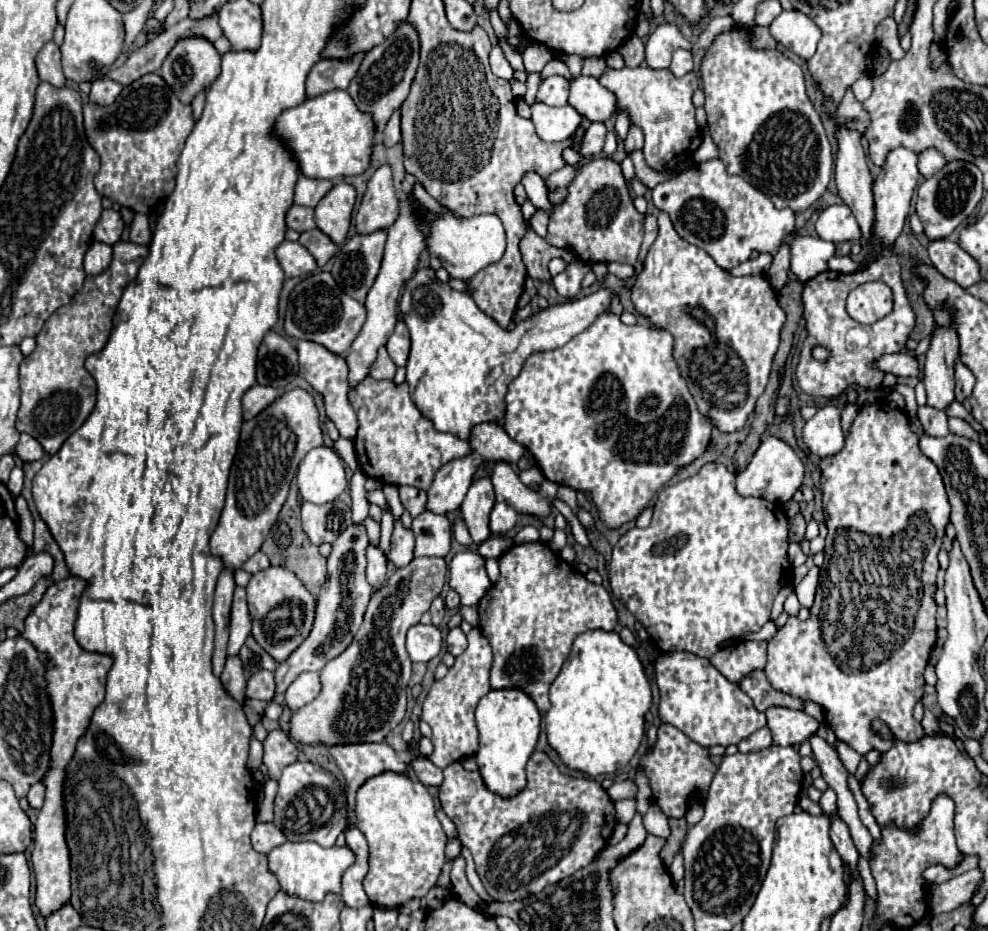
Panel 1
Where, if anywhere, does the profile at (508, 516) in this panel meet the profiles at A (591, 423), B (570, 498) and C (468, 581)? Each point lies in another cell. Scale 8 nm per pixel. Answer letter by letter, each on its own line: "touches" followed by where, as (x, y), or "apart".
A: apart
B: apart
C: apart

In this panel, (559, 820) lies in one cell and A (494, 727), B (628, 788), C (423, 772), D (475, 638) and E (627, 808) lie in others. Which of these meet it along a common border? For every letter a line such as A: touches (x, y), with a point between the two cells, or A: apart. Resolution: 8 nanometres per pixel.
A: touches (497, 793)
B: touches (609, 796)
C: touches (443, 777)
D: touches (451, 763)
E: touches (614, 812)

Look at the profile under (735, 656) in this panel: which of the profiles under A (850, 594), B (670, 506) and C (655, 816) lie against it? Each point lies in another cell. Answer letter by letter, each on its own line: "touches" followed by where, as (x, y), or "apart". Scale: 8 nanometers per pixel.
A: touches (766, 654)
B: touches (720, 646)
C: apart

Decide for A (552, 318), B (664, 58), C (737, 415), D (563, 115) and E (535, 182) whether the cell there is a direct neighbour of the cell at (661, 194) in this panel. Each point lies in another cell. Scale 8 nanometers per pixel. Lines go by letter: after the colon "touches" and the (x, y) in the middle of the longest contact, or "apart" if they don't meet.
A: apart
B: apart
C: touches (692, 243)
D: apart
E: apart

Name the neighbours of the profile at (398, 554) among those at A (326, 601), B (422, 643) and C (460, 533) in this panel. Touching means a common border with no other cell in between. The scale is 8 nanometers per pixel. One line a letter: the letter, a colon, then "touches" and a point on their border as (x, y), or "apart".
A: apart
B: apart
C: apart

